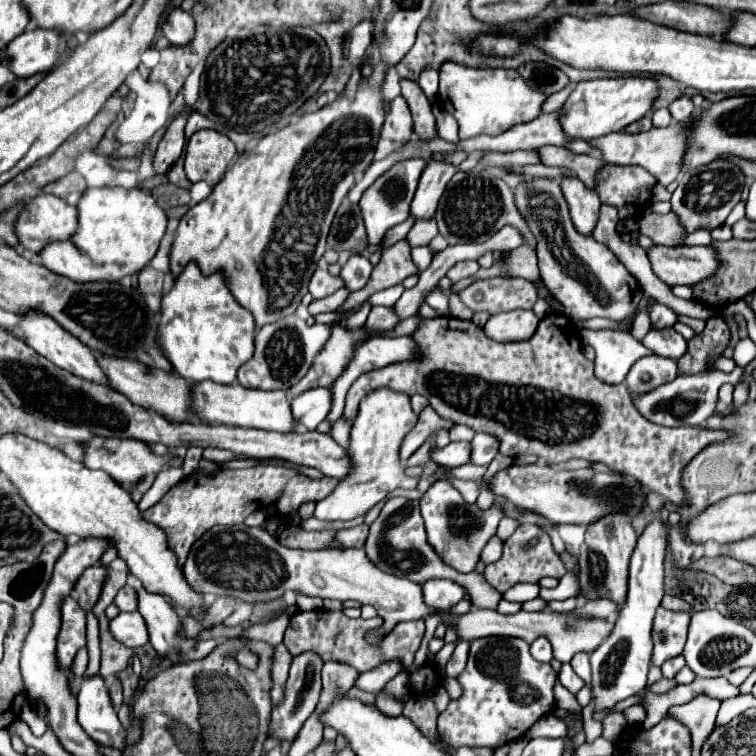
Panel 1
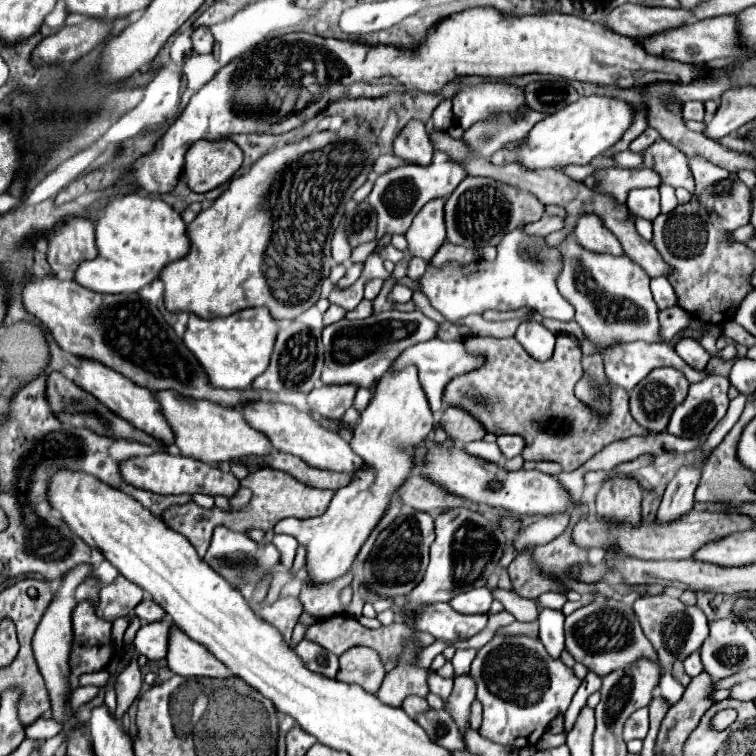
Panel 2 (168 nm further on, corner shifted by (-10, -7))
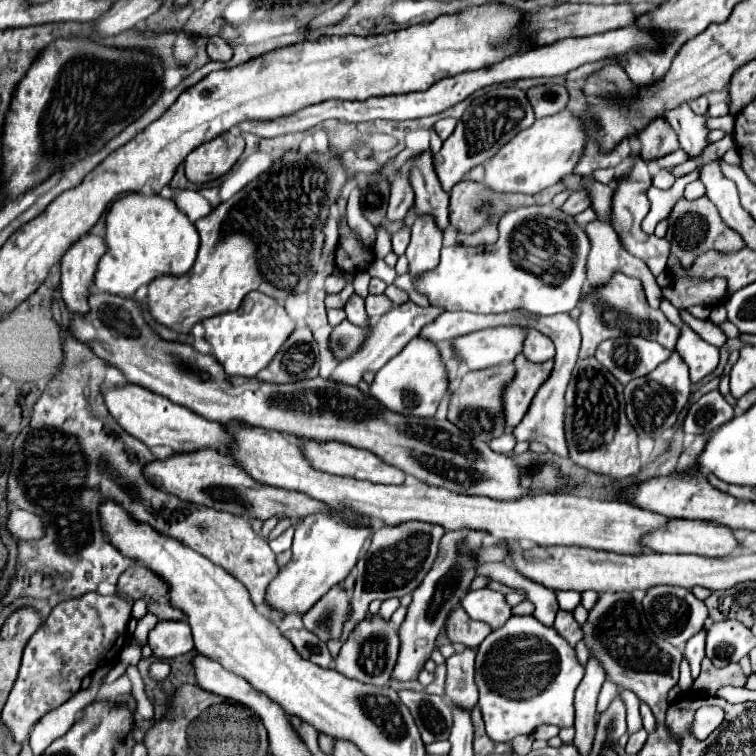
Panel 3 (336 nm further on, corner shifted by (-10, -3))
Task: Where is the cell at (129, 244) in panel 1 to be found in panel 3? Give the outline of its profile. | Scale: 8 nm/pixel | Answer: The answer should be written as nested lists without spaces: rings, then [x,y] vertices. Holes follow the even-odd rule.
[[[126,194],[118,198],[106,216],[104,239],[108,249],[98,264],[94,284],[102,292],[124,298],[132,296],[140,286],[150,284],[158,276],[186,274],[198,254],[198,232],[194,224],[172,204],[172,200],[158,194]]]

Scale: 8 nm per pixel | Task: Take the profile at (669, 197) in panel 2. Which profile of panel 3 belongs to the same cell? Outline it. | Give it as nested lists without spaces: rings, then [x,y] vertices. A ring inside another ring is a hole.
[[[660,168],[660,170],[654,174],[654,178],[652,178],[652,184],[654,184],[656,188],[668,190],[668,188],[672,188],[674,180],[676,180],[676,178],[670,174],[670,170],[668,170],[668,168]]]

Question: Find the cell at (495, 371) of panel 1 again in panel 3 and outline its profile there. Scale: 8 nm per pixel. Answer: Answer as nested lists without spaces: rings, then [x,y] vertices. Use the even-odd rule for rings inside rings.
[[[522,354],[516,356],[516,360],[514,360],[516,378],[508,384],[508,388],[504,392],[504,414],[506,414],[508,426],[520,424],[536,390],[550,376],[552,364],[554,364],[552,360],[544,362],[544,364],[532,364]]]

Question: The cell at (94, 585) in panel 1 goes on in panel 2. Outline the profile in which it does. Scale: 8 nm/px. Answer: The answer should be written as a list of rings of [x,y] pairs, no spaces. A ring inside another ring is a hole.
[[[118,576],[112,584],[104,586],[100,590],[100,604],[96,614],[108,622],[130,614],[136,604],[144,598],[144,590],[126,580],[124,576]]]

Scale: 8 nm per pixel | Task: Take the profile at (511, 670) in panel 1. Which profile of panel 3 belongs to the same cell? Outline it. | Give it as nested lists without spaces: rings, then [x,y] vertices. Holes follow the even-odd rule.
[[[512,616],[502,628],[486,636],[476,654],[476,684],[480,690],[478,706],[488,736],[496,742],[510,742],[514,736],[532,734],[542,724],[554,724],[558,728],[574,726],[574,690],[582,676],[584,666],[578,662],[574,648],[554,628],[544,626],[534,616]]]

